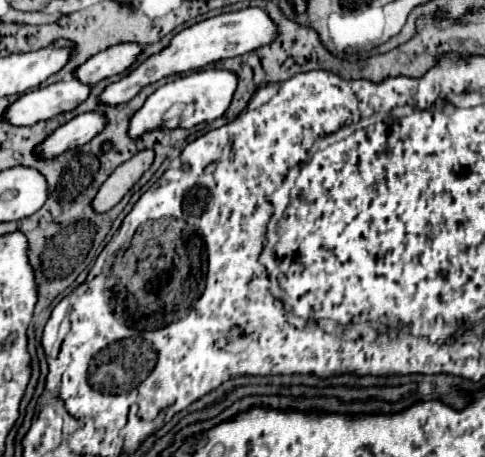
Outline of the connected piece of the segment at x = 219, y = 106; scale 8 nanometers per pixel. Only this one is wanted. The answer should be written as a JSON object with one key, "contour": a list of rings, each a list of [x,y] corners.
{"contour":[[[214,68],[192,72],[172,82],[166,82],[132,116],[132,122],[130,122],[132,138],[140,138],[144,132],[150,132],[156,128],[192,128],[200,122],[212,122],[228,110],[232,96],[236,92],[236,86],[238,86],[238,76],[234,72],[214,70]]]}

